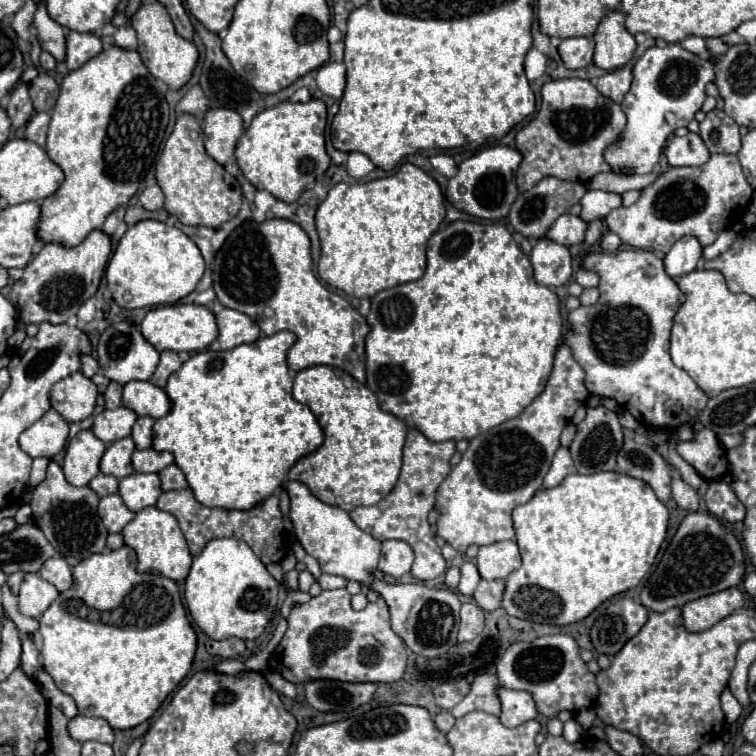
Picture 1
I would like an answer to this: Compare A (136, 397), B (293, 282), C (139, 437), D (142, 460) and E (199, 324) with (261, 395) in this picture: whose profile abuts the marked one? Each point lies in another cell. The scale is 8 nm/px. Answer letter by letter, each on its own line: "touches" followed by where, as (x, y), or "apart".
A: touches (170, 405)
B: touches (291, 346)
C: touches (152, 433)
D: touches (165, 450)
E: touches (200, 350)

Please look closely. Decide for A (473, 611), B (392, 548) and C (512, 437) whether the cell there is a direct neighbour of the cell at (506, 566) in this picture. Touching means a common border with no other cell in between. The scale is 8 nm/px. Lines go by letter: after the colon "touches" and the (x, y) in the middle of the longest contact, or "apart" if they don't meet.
A: apart
B: apart
C: touches (495, 542)

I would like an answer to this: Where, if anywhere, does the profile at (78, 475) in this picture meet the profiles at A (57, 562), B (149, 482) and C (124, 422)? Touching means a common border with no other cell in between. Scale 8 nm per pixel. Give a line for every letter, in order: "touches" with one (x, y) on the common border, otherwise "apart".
A: apart
B: apart
C: touches (98, 437)

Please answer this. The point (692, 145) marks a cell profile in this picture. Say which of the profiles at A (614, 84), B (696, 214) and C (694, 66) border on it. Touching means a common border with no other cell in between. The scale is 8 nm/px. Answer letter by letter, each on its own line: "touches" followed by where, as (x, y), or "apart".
A: apart
B: touches (689, 166)
C: touches (665, 144)

